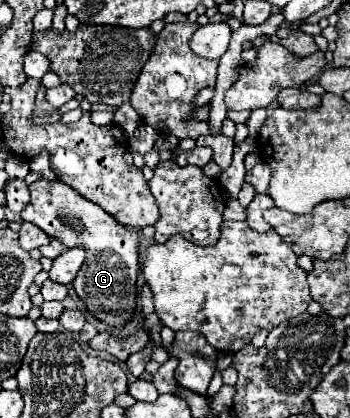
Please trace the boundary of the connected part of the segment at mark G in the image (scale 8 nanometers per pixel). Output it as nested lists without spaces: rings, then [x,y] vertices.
[[[37,180],[29,186],[31,202],[21,210],[21,220],[43,228],[51,238],[55,238],[67,248],[85,248],[87,258],[73,280],[77,296],[85,302],[87,310],[111,326],[121,326],[135,314],[135,282],[139,272],[139,250],[137,232],[119,226],[101,206],[89,202],[67,184],[59,180]]]

